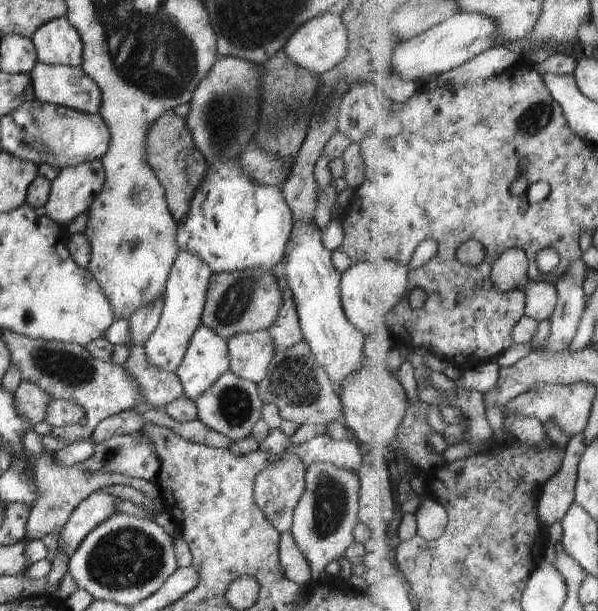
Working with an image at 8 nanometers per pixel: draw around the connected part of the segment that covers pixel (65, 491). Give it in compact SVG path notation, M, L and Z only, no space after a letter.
M34 430L28 431L22 439L23 447L30 451L32 456L36 457L33 463L33 471L35 473L35 483L38 491L38 498L35 507L29 511L29 519L25 528L25 541L31 547L39 547L39 542L44 535L55 532L59 535L59 543L61 542L61 533L64 525L68 522L72 511L90 494L104 488L112 487L132 487L140 491L148 498L157 498L162 495L160 488L156 483L147 482L146 480L135 477L126 476L120 473L103 473L92 472L83 468L83 463L74 463L70 467L58 463L56 459L52 459L50 451L44 447L42 436Z

